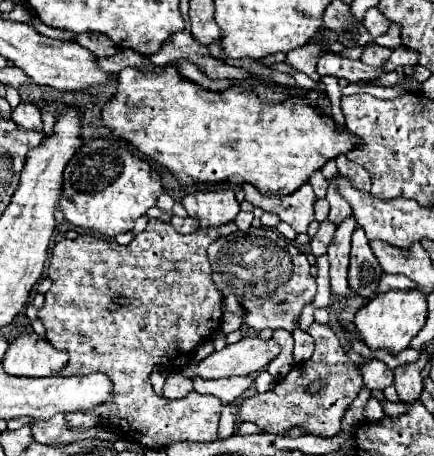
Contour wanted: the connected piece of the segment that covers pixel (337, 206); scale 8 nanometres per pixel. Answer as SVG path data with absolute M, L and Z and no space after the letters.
M329 184L326 200L330 202L330 214L328 214L328 220L330 220L330 222L340 224L340 222L346 220L348 216L352 216L352 208L350 208L350 204L338 194L338 190L336 190L334 184Z

